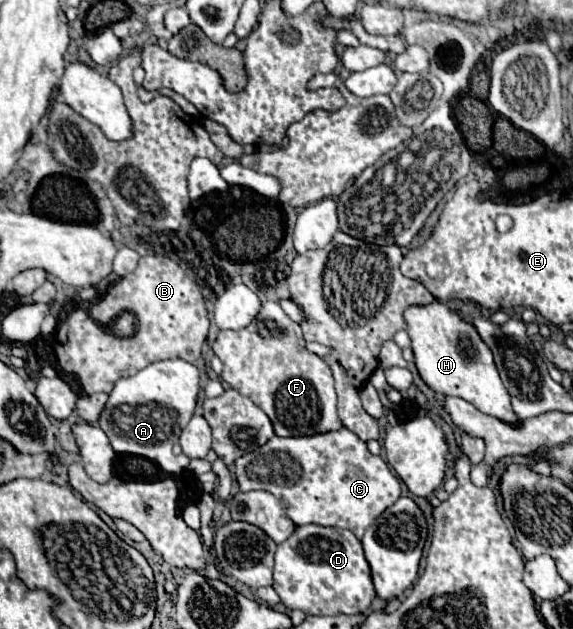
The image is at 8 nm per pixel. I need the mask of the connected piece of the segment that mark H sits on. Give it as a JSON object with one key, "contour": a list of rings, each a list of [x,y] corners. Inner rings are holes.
{"contour":[[[437,300],[427,306],[407,308],[405,322],[417,370],[429,388],[445,396],[459,396],[473,404],[479,412],[495,416],[505,424],[519,426],[519,416],[515,416],[511,408],[511,398],[499,378],[493,354],[469,322]]]}

